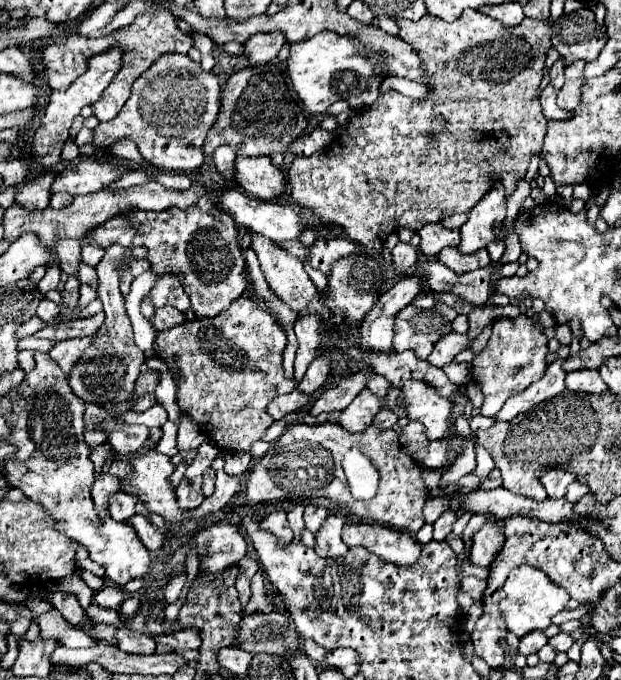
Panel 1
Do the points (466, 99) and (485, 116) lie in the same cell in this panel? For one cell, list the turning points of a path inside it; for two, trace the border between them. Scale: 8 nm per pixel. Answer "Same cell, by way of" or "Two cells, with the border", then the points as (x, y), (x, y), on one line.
Same cell, by way of (476, 106)

